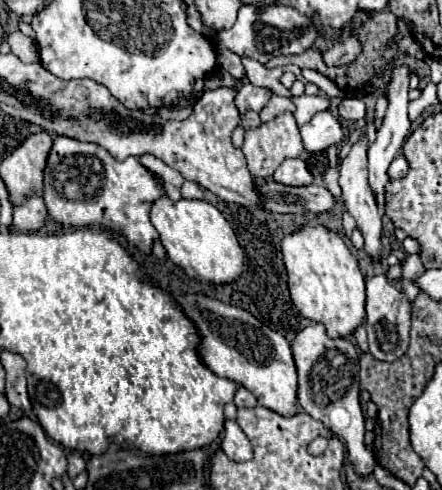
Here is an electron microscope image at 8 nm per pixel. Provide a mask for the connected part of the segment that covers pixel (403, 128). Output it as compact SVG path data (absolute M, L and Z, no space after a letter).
M395 66L393 68L393 76L391 76L391 82L387 84L387 96L389 96L389 108L387 108L387 114L383 118L383 124L381 128L377 130L377 138L373 144L369 144L369 186L371 190L375 192L377 196L377 202L383 206L385 204L385 194L383 194L383 188L385 188L385 182L389 180L387 176L387 168L391 164L391 160L397 156L399 148L403 146L407 134L409 134L409 128L411 128L411 120L407 116L407 94L409 94L409 68L407 66Z

